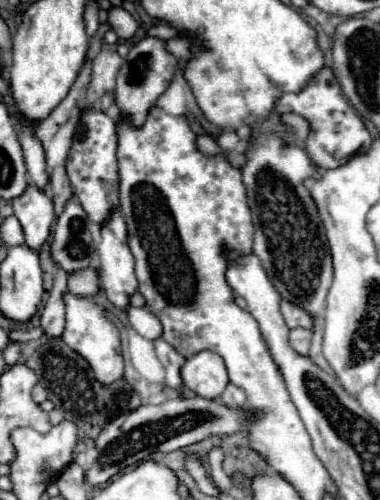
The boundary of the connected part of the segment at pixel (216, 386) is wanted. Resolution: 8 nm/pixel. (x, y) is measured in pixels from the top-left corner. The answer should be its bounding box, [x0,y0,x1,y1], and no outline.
[181,351,229,399]

